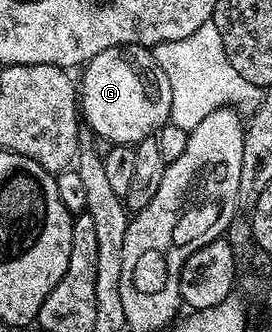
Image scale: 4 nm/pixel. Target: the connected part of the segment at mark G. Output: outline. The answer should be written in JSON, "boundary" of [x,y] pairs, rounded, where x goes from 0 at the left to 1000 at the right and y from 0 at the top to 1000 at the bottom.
{"boundary":[[[441,136],[364,154],[305,199],[298,244],[290,232],[290,340],[331,404],[401,425],[404,440],[504,440],[526,419],[566,410],[603,377],[625,373],[629,250],[563,175],[559,157],[526,136]]]}

